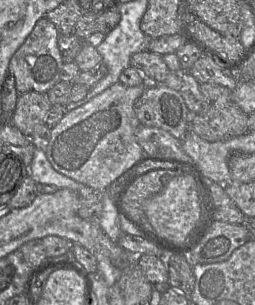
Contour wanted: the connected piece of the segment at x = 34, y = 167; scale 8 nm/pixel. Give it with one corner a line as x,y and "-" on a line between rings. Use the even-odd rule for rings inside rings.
35,148
31,164
29,165
29,175
38,184
56,186
57,188
71,189
79,196
89,195
95,190
57,172
49,160
45,151

